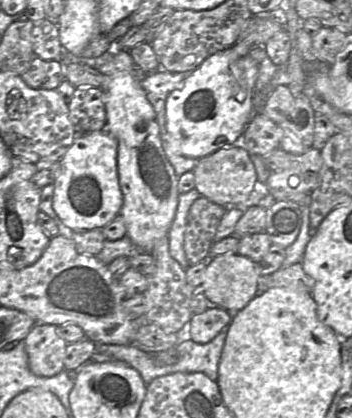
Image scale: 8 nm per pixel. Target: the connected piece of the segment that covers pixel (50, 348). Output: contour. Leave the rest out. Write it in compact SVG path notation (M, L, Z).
M36 324L24 340L31 372L40 377L53 377L64 369L67 343L58 335L58 327Z

